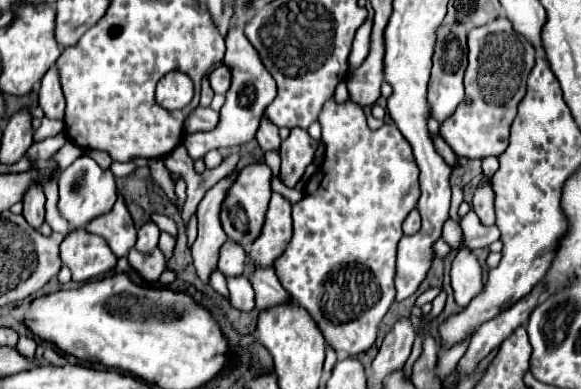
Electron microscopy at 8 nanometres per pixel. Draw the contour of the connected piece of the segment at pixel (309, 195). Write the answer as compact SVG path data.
M329 98L323 104L323 110L319 114L319 124L323 130L323 144L325 144L325 160L323 164L317 168L317 172L311 176L311 180L305 186L305 196L293 204L291 208L291 216L293 216L293 234L291 240L287 242L287 248L283 250L281 256L275 258L275 270L277 270L277 278L281 280L281 286L291 294L291 298L295 302L299 302L303 308L307 308L307 312L313 316L313 320L317 320L327 346L331 346L335 352L345 354L345 356L355 356L359 352L365 352L367 348L373 346L375 338L377 338L377 326L383 320L383 316L387 314L389 306L395 300L395 260L397 260L397 242L403 236L401 224L405 220L405 216L409 214L409 210L417 204L419 200L419 172L417 172L417 164L411 152L411 144L405 140L405 136L399 132L399 128L395 124L383 124L379 130L371 130L365 122L365 112L359 104L355 104L353 100L347 100L343 104L335 102L335 98Z

